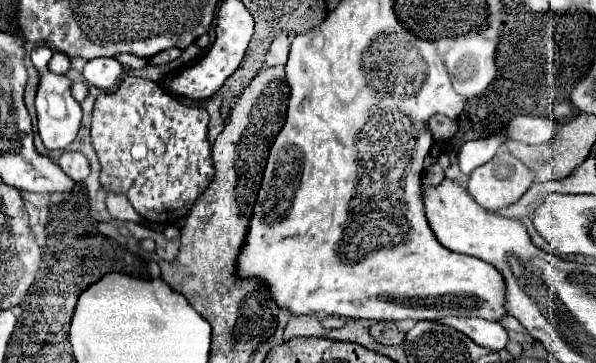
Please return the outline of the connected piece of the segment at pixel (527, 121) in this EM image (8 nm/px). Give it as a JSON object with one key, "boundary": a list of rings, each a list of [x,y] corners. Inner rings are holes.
{"boundary":[[[514,116],[508,124],[508,136],[526,144],[548,144],[556,136],[556,126],[542,116]]]}

